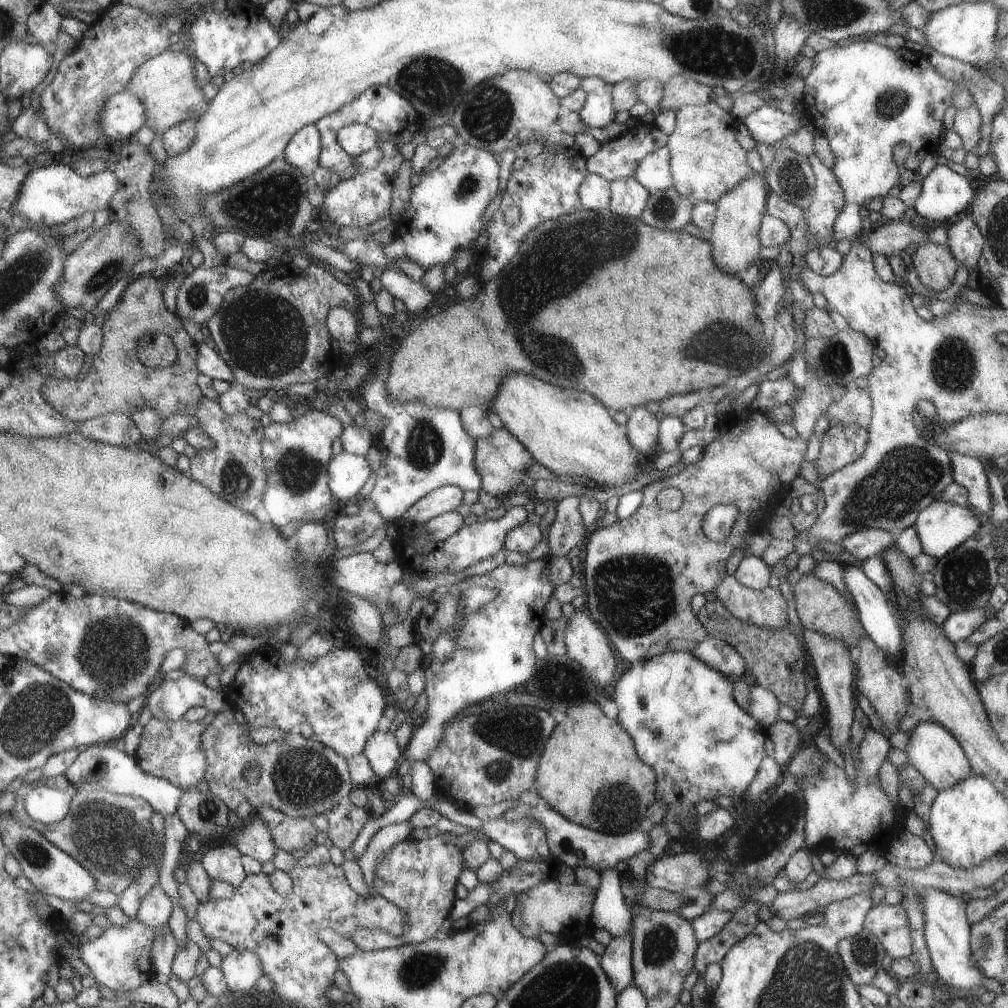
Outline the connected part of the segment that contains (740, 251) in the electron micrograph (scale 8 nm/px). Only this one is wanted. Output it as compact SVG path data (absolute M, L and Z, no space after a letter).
M753 171L751 176L743 178L737 186L721 194L715 204L715 218L710 228L709 242L713 248L713 262L725 272L742 272L759 262L761 244L757 238L759 223L764 217L764 206L768 195L764 185L764 175Z

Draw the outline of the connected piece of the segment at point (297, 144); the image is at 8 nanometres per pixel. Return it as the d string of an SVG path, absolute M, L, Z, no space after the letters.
M311 123L299 130L289 141L283 157L291 166L303 170L303 174L311 176L319 168L319 158L323 150L322 136L316 123Z

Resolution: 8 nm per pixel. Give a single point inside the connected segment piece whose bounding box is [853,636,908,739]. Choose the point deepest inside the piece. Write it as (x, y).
(875, 678)

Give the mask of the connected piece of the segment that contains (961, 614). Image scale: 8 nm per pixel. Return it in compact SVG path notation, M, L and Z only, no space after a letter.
M985 606L979 608L963 608L952 612L941 625L941 634L949 642L964 640L973 630L985 622Z

